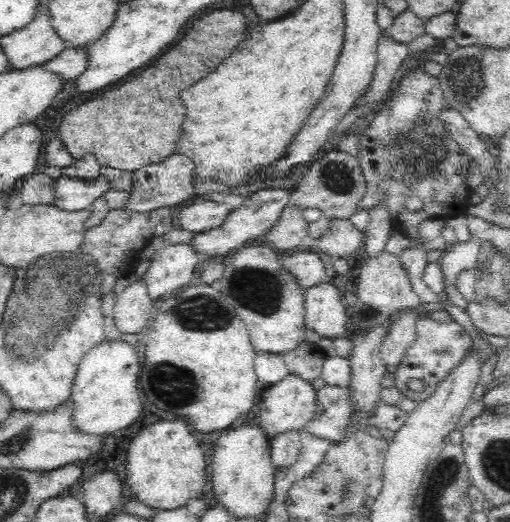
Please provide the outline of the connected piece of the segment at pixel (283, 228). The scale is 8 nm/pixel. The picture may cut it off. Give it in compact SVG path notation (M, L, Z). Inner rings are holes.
M286 205L278 225L265 234L269 245L280 250L296 249L308 236L309 223L305 220L304 211L300 206Z

